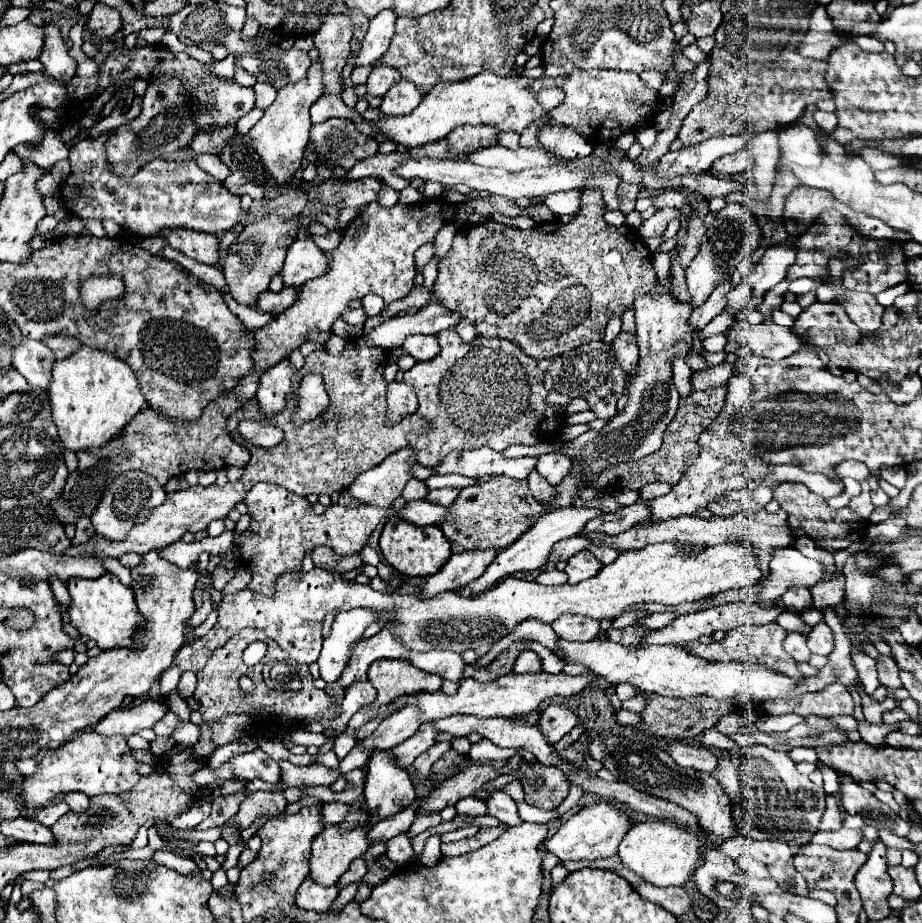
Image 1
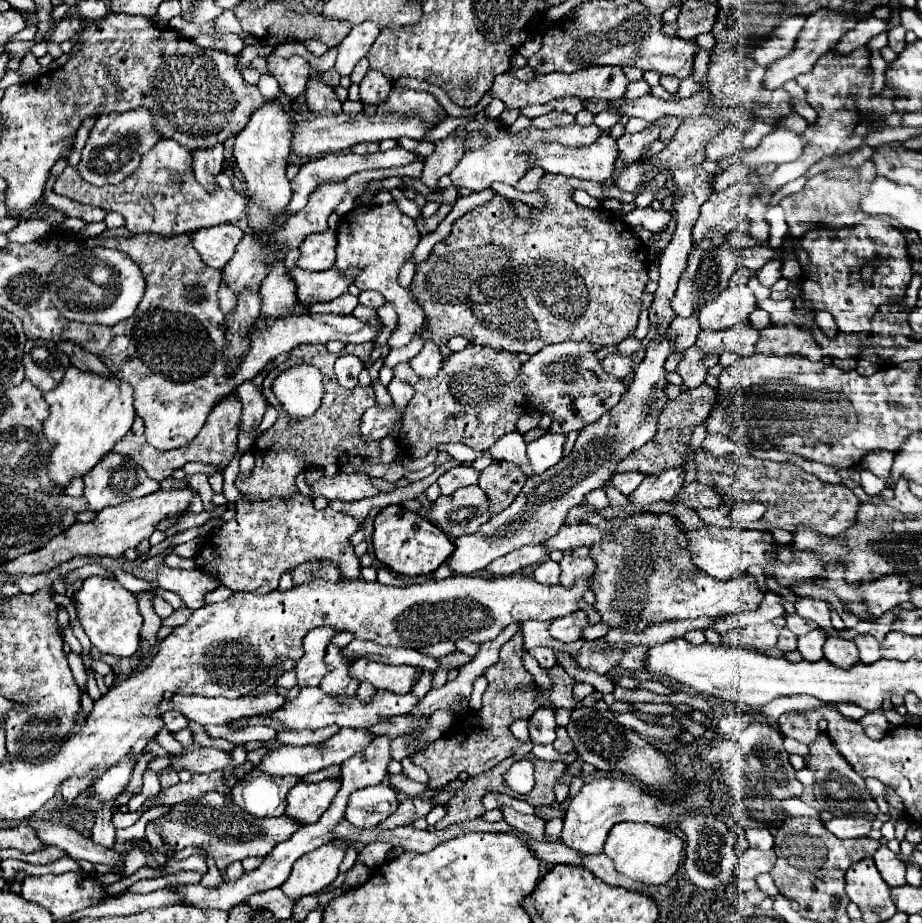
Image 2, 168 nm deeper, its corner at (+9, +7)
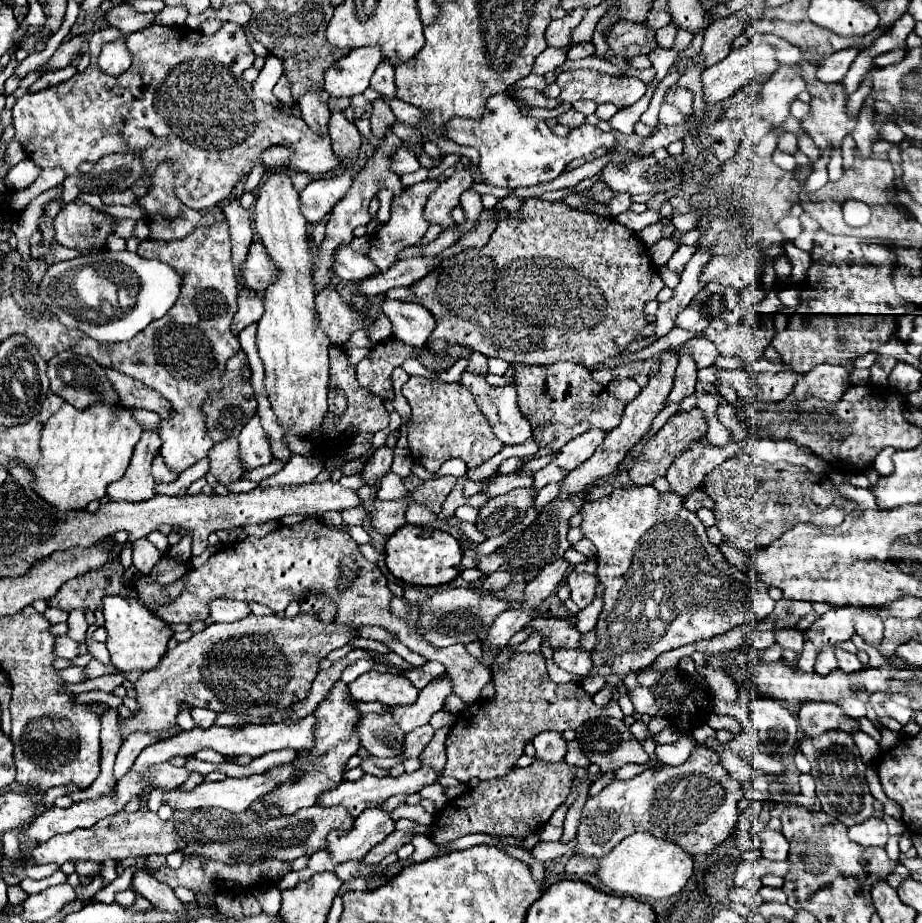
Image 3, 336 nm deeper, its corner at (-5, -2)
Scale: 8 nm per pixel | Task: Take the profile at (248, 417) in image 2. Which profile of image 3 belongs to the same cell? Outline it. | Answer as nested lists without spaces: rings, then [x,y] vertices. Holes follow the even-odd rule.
[[[258,413],[246,423],[242,433],[238,435],[238,441],[240,441],[240,459],[246,471],[272,461],[270,443],[266,439],[266,431],[260,425]]]

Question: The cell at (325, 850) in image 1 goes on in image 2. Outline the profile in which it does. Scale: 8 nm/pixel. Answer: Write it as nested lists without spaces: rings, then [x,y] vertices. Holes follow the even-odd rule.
[[[332,842],[324,844],[318,850],[298,858],[292,866],[292,874],[280,888],[292,900],[316,894],[318,890],[336,880],[342,858],[344,858],[342,846],[336,846]]]

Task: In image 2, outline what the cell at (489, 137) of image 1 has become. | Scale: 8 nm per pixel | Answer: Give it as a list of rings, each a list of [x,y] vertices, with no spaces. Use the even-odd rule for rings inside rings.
[[[444,138],[444,140],[436,142],[434,154],[424,160],[424,172],[422,172],[420,180],[430,190],[436,190],[438,188],[438,180],[442,176],[450,174],[452,168],[460,162],[462,156],[464,156],[462,138]]]

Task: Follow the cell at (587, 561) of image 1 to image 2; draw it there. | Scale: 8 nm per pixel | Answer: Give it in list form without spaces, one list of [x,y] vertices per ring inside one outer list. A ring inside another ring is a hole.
[[[564,556],[562,562],[560,562],[560,584],[564,584],[566,588],[572,586],[572,582],[576,582],[576,578],[584,576],[584,578],[590,578],[596,570],[596,564],[592,562],[592,558],[586,558],[586,560],[580,560],[580,558],[574,558],[574,556]]]

